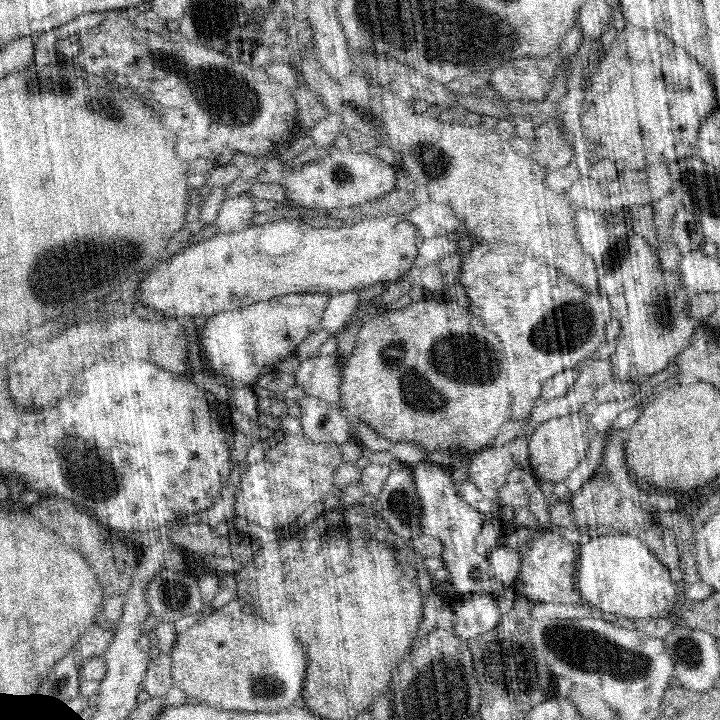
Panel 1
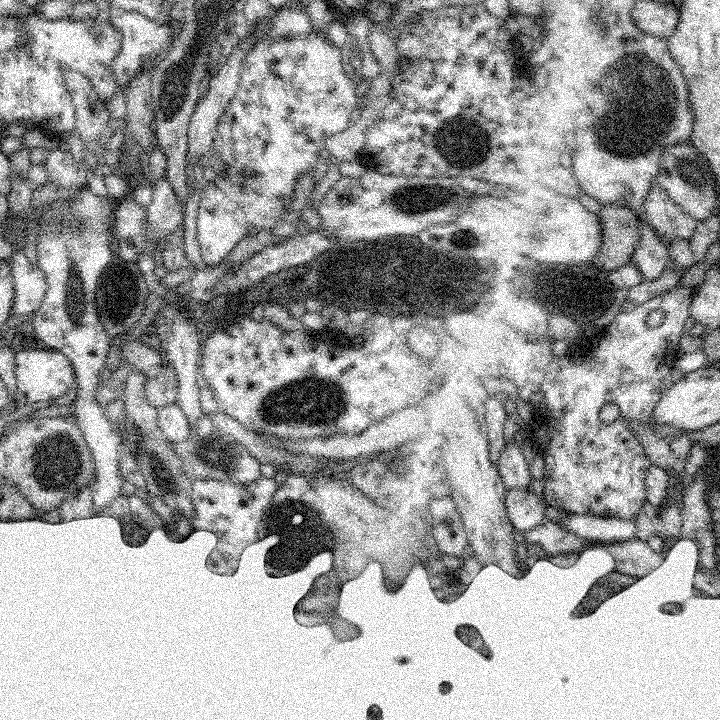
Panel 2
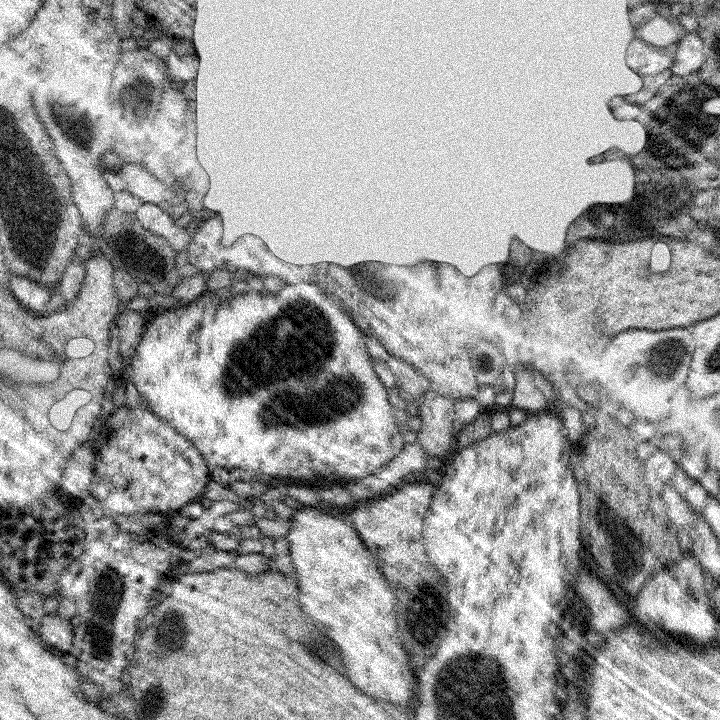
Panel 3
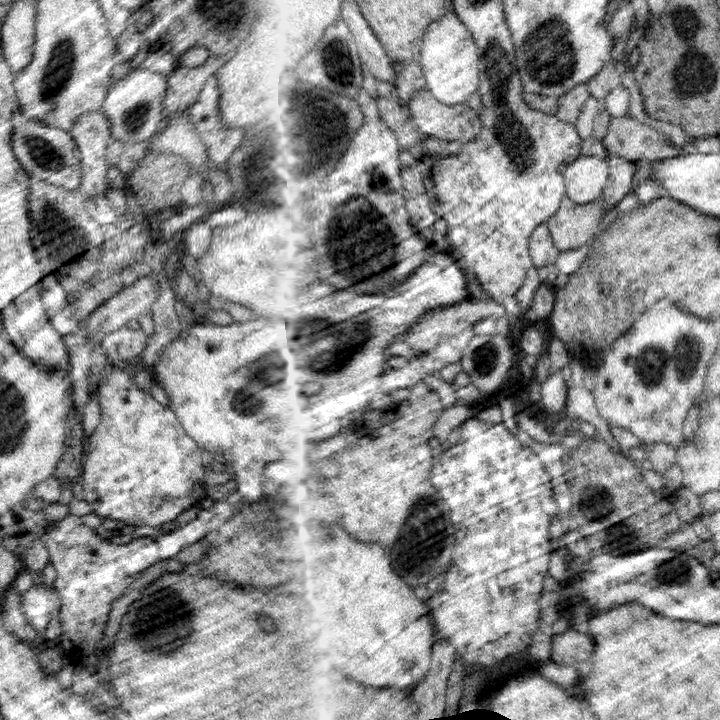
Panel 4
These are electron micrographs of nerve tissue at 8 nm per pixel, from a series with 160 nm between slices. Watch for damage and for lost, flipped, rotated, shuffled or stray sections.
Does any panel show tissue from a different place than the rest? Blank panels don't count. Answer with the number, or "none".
2

